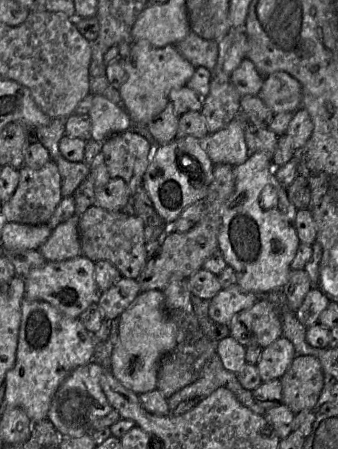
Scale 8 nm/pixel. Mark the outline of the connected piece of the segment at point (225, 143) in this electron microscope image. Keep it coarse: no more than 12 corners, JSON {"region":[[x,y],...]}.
{"region":[[241,116],[204,139],[214,164],[249,157]]}

